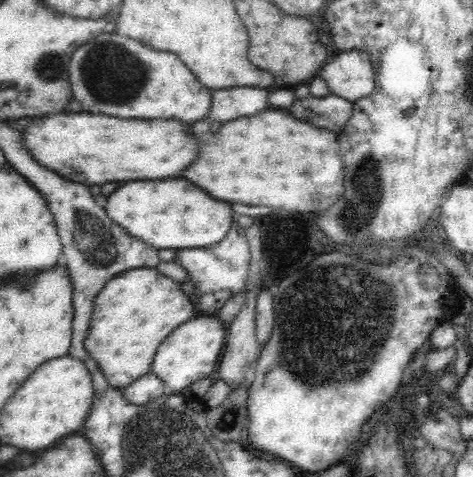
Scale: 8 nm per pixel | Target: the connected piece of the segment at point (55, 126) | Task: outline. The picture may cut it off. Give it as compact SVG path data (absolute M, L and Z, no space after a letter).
M52 114L28 122L22 143L40 165L70 178L72 182L86 182L103 186L106 182L126 180L165 180L180 174L198 158L198 140L190 138L188 126L178 120L124 120L102 114Z

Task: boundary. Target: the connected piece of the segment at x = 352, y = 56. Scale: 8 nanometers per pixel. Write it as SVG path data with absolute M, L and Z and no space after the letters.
M362 50L336 52L319 71L330 92L351 103L372 94L375 73L369 55Z

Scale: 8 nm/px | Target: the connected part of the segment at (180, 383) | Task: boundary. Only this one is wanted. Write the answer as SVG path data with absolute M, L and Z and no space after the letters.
M198 314L160 342L162 346L158 346L158 354L154 356L151 374L164 381L168 393L187 393L190 384L209 377L216 370L225 337L226 330L218 317Z

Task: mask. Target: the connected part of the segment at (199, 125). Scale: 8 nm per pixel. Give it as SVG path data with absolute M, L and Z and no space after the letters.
M236 86L225 89L213 89L211 92L212 106L208 116L192 123L192 134L202 136L208 132L210 124L214 121L228 122L244 116L252 117L262 110L269 108L268 90L263 88Z

